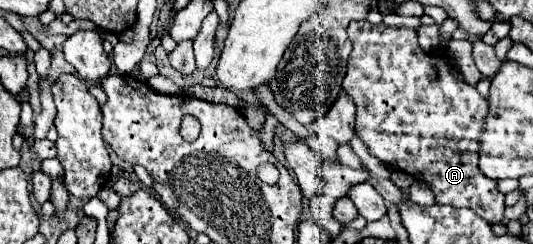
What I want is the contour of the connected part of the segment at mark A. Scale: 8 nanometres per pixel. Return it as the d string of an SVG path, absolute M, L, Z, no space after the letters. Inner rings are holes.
M368 20L352 22L348 26L348 40L352 42L352 54L348 60L348 72L342 82L342 90L356 104L356 136L366 144L368 152L388 164L392 170L406 172L416 180L424 180L434 192L436 204L450 204L456 208L472 208L480 218L490 224L498 224L504 218L504 194L496 190L496 182L480 174L480 130L484 130L484 114L488 114L488 102L476 88L468 86L460 74L440 54L426 54L418 46L414 28L374 26Z

